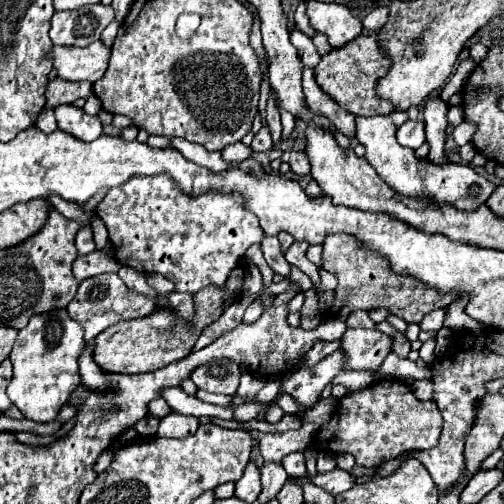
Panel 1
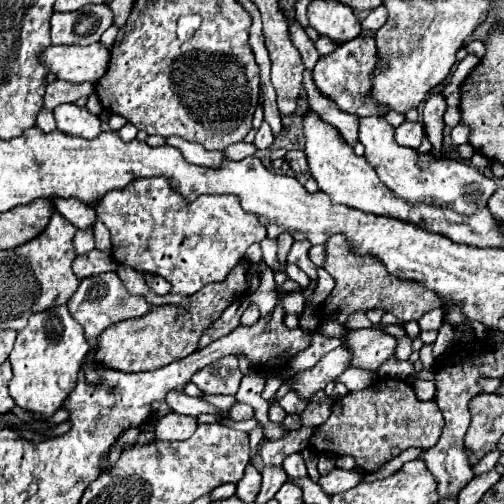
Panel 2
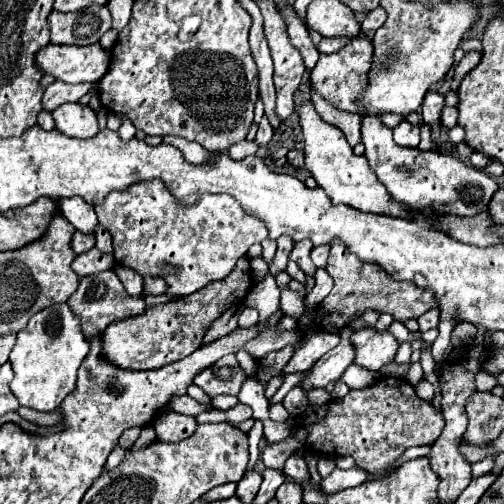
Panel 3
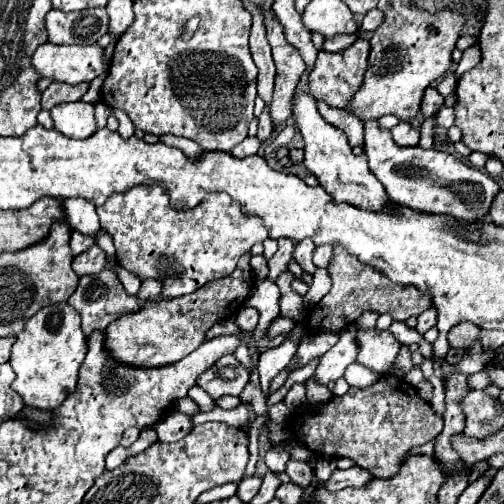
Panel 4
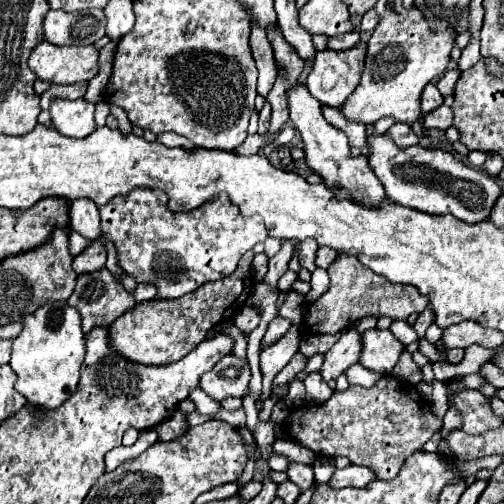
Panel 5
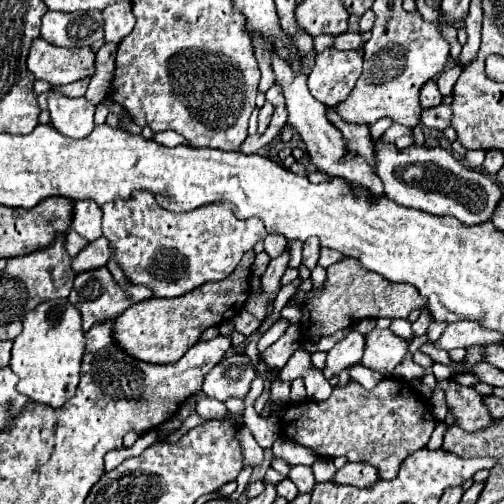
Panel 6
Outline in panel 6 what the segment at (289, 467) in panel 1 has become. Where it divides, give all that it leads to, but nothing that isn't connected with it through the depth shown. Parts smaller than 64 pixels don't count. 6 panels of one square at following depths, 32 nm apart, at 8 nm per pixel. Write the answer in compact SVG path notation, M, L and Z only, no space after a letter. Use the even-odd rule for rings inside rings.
M292 466L288 478L296 484L298 494L312 492L312 488L314 488L314 484L316 484L314 474L312 474L312 468L308 468L308 466Z

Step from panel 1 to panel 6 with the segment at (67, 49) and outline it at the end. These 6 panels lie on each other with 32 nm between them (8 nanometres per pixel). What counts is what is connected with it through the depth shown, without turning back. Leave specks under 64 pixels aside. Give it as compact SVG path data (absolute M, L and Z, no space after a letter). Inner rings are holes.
M34 38L26 66L34 78L62 86L94 74L94 52L90 48L58 48Z

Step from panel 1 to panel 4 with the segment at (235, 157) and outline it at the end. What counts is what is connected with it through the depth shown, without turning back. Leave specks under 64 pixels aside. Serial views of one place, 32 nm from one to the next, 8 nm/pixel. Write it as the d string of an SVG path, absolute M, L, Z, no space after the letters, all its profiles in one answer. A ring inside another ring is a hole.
M248 136L244 142L240 142L236 148L232 148L232 156L252 156L260 148L260 138L258 136Z

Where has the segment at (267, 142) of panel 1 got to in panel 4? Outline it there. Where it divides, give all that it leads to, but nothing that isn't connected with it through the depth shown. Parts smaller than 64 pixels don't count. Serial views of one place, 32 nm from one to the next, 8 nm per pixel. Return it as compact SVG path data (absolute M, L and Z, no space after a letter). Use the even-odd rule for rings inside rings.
M268 106L264 108L264 112L260 114L260 126L258 126L258 134L262 138L262 142L272 134L272 124L270 124L270 112L268 112Z

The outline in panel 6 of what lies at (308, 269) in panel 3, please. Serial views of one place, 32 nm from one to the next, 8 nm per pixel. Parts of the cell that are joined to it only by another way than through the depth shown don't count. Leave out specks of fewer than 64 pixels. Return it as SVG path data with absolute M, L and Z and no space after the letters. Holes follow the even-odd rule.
M308 238L306 242L304 242L304 252L302 252L302 256L304 256L304 264L312 270L316 264L318 264L318 256L320 256L320 242L316 240L316 238Z

